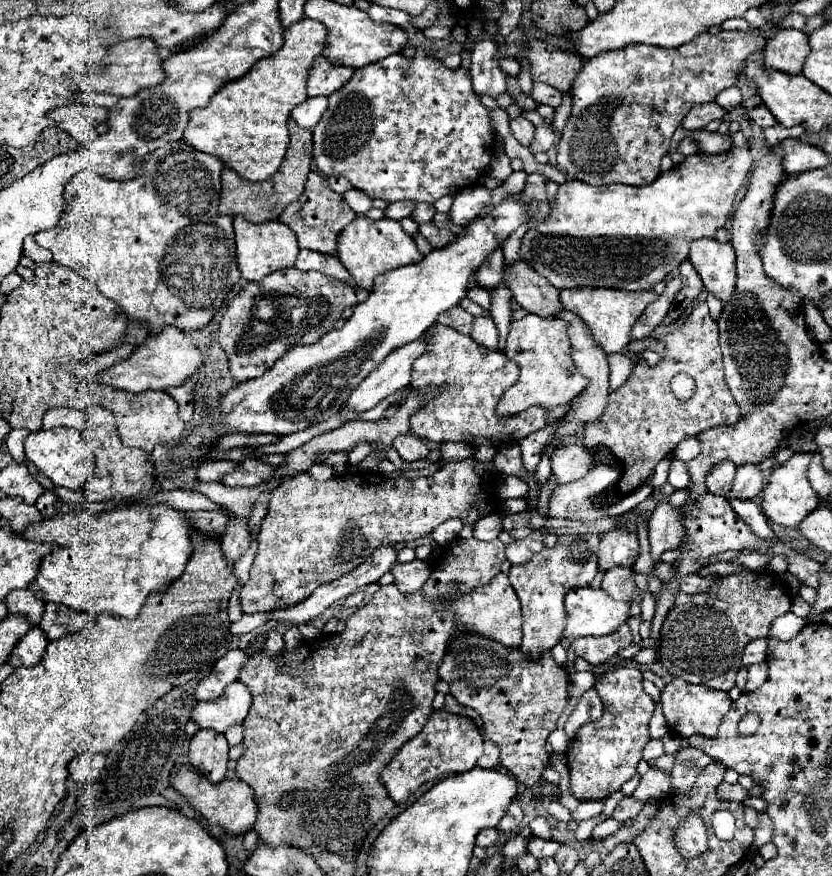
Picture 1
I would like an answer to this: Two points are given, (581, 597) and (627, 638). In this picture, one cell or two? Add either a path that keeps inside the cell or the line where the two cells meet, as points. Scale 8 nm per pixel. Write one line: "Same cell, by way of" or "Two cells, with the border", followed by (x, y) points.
Two cells, with the border (570, 642), (573, 641), (575, 638), (585, 636), (608, 636), (609, 634), (613, 634), (615, 630), (618, 630), (627, 621)

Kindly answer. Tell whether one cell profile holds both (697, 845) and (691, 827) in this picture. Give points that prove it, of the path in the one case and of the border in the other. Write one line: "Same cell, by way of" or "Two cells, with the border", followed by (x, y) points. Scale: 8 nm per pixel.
Same cell, by way of (700, 844)

